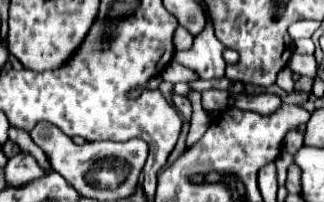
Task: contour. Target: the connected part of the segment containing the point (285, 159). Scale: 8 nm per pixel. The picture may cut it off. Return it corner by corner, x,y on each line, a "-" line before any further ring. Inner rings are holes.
282,152
275,161
277,168
277,182
279,186
285,185
288,168
293,163
293,156
287,152

